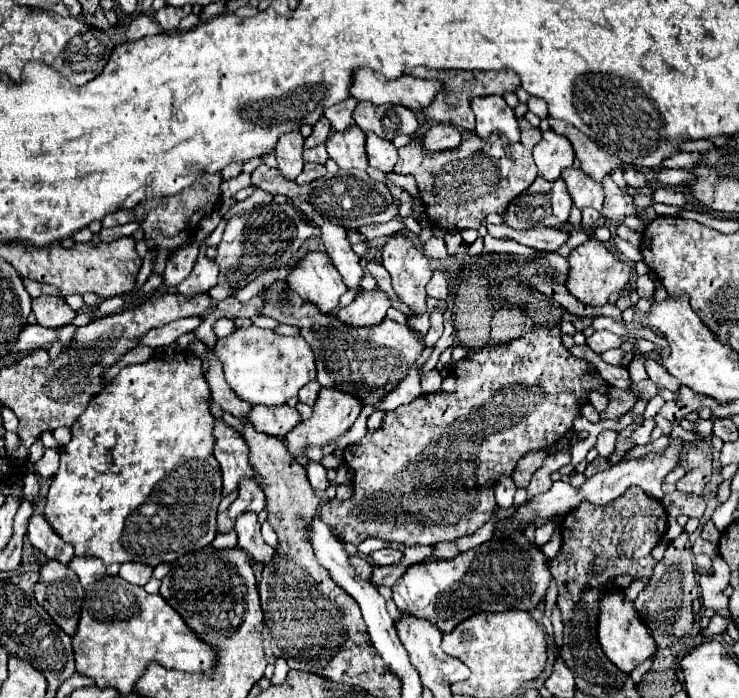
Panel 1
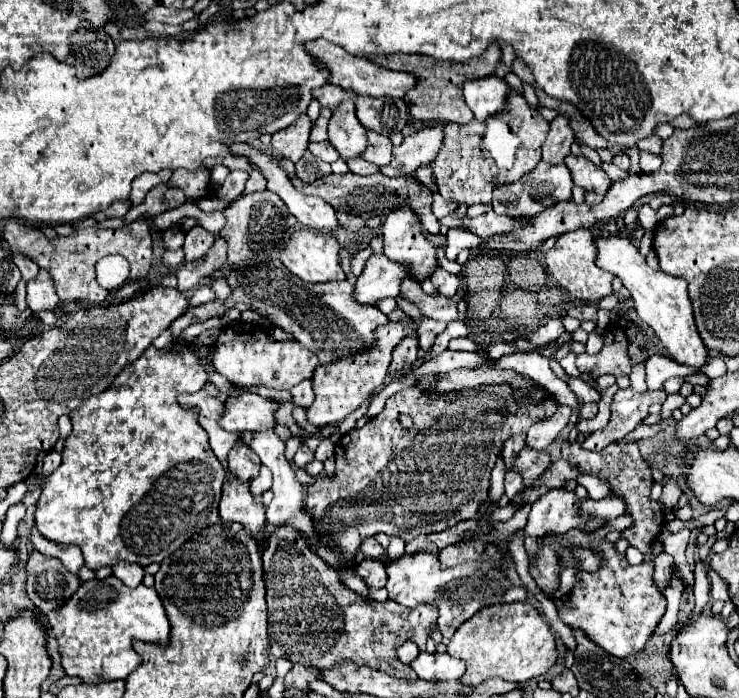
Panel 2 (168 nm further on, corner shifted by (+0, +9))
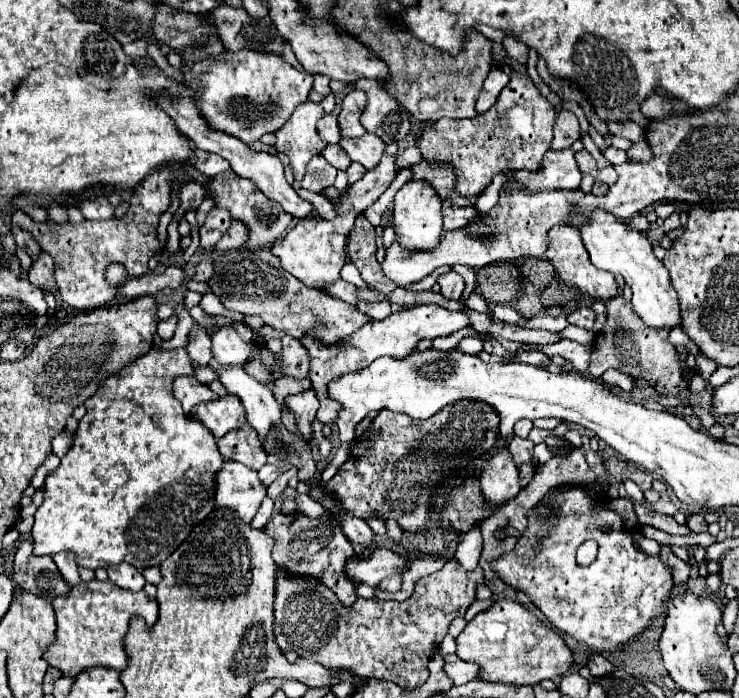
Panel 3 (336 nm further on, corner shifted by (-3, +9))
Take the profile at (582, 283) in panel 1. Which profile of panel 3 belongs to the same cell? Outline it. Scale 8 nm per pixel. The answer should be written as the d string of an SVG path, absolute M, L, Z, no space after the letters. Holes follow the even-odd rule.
M558 224L558 226L552 226L552 230L548 232L548 250L546 250L546 260L556 268L556 272L560 274L560 278L564 282L570 282L574 286L578 286L584 294L596 298L596 300L602 300L606 302L608 298L614 298L618 294L618 284L616 284L616 278L610 274L610 272L604 272L604 270L598 270L588 254L586 254L586 248L582 246L582 238L578 234L576 228L570 228L568 224Z

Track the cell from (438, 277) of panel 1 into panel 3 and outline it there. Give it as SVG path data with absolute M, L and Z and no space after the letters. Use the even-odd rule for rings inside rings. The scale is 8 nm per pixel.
M446 272L438 278L438 284L440 284L440 290L446 298L454 298L454 300L460 300L462 292L464 292L464 278L456 272Z

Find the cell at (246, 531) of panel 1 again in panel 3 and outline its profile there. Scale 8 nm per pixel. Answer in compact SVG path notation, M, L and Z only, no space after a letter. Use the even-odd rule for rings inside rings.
M226 460L214 478L214 502L218 508L230 508L238 512L244 522L250 522L258 512L266 486L260 482L258 474L240 462Z

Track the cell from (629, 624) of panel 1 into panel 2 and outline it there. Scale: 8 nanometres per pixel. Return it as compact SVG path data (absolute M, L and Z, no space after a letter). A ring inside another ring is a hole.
M599 540L593 542L591 548L597 552L603 552L605 560L603 566L589 574L579 570L577 560L569 554L569 548L573 544L563 544L565 552L559 556L561 566L571 566L577 570L577 582L571 588L569 598L559 608L559 616L565 624L571 628L581 628L589 634L593 642L597 642L603 650L617 658L627 658L635 652L639 652L647 638L653 634L657 622L665 614L665 596L653 586L653 562L645 560L639 566L631 566L623 554L619 554L611 542Z

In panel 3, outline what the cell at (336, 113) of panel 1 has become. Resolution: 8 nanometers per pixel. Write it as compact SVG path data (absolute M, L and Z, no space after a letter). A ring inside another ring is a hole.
M318 74L318 76L314 76L314 84L312 84L312 92L310 92L310 102L320 102L324 96L328 96L330 94L330 86L328 86L328 78L326 76L322 76L322 74Z

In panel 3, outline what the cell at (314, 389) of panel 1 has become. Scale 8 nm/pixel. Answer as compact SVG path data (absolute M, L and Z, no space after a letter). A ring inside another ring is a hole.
M314 390L300 392L296 396L288 396L286 404L294 410L296 414L296 428L302 434L304 440L312 440L312 422L316 420L316 410L318 410L318 398Z

